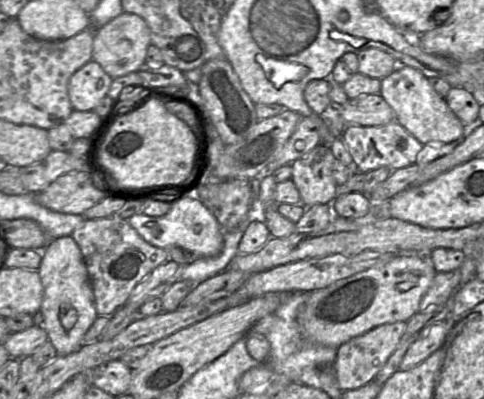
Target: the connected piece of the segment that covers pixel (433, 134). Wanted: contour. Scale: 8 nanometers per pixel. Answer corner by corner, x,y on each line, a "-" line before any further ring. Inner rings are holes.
398,65
391,74
382,78
380,95
393,109
395,120
423,145
459,142
468,131
449,108
445,97
432,87
429,78
414,67

